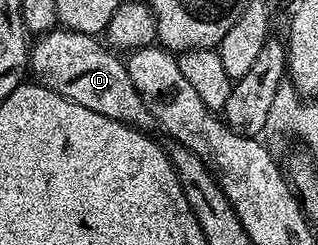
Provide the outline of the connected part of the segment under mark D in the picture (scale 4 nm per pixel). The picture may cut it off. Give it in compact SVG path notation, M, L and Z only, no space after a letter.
M55 28L37 39L38 42L29 47L28 66L35 74L37 81L41 85L48 86L80 104L84 108L92 108L92 112L100 112L100 116L108 116L117 122L123 122L125 126L135 127L143 132L149 131L155 125L154 117L148 112L144 100L140 100L140 92L136 92L136 84L132 84L132 76L128 76L128 68L125 61L113 49L107 48L103 43L98 43L99 39L92 34L67 30L65 28Z

